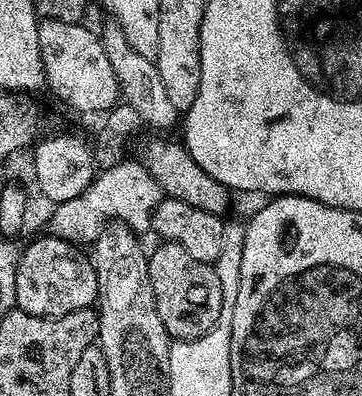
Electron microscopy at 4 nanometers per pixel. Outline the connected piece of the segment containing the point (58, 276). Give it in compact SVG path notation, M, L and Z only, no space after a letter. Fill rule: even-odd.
M44 234L19 252L16 270L16 302L31 316L64 316L73 310L92 307L98 301L99 287L94 263L75 253L74 243Z

